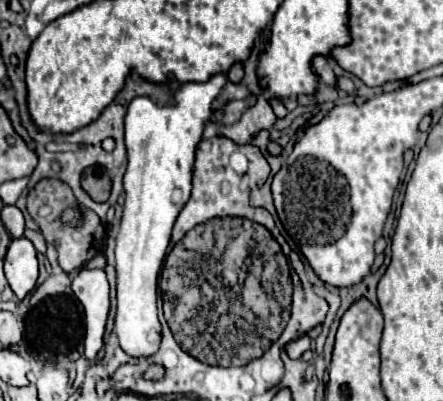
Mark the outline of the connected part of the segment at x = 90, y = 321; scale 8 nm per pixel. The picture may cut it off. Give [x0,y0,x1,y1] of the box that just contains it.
[72,268,110,360]

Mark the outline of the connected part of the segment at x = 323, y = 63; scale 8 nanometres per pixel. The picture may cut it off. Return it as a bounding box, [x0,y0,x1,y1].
[314,56,336,88]

